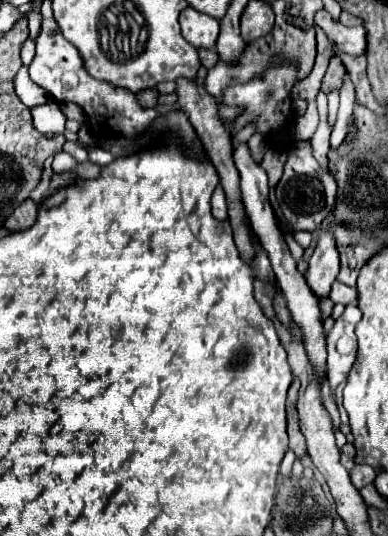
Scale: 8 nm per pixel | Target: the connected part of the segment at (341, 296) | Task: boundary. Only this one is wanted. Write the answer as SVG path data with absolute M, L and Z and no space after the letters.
M336 281L336 283L332 285L330 299L332 299L334 303L342 303L342 305L358 303L358 289L356 289L356 287L350 287L350 285L344 285L344 283L340 283L340 281Z

